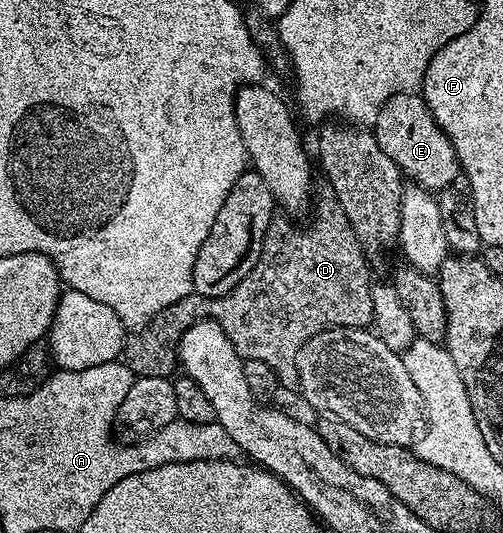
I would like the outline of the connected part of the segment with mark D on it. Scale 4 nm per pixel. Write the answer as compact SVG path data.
M324 193L324 195L320 197L319 204L315 207L315 220L313 220L308 227L294 227L286 217L288 218L286 214L279 213L272 219L269 229L265 229L265 237L261 245L261 257L257 261L257 265L253 265L251 272L247 274L228 295L222 295L220 299L205 299L201 295L192 293L181 301L173 301L173 305L161 309L161 313L157 313L153 316L144 327L132 330L130 334L126 336L121 359L122 362L126 363L135 377L144 375L145 377L168 378L168 376L172 374L170 371L173 370L174 367L176 370L177 367L177 352L179 350L181 337L194 323L200 323L203 319L212 319L214 323L221 325L221 329L225 329L225 337L229 337L229 341L233 341L233 349L237 349L239 355L242 355L244 359L265 361L265 365L269 365L277 373L280 388L294 388L299 382L299 368L297 366L299 350L313 337L317 337L322 331L331 331L334 327L361 327L367 329L372 326L373 297L371 296L371 289L373 286L373 278L371 279L370 273L367 272L367 262L369 262L369 259L363 250L363 246L359 243L359 238L353 229L353 225L349 225L349 217L345 217L345 209L341 209L341 205L335 200L335 196L330 193Z

